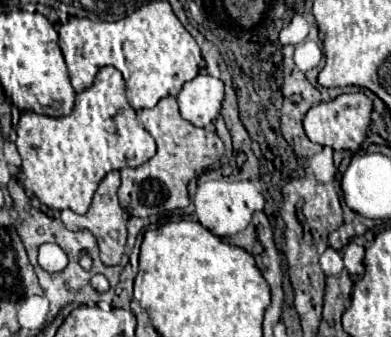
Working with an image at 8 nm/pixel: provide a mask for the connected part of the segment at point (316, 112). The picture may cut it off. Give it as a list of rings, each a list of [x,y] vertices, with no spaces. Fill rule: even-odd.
[[[360,91],[348,93],[348,95],[336,97],[328,103],[314,105],[304,117],[304,131],[306,131],[308,139],[314,143],[328,145],[334,151],[354,151],[356,153],[366,139],[370,115],[372,115],[372,101]]]

